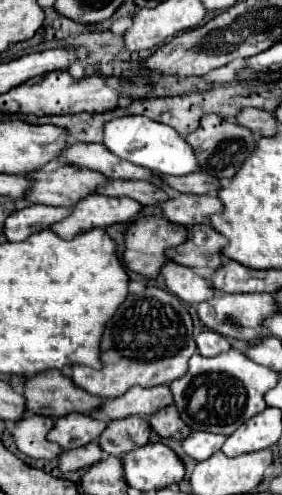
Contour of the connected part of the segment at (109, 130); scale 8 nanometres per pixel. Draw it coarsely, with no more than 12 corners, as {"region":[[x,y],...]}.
{"region":[[140,115],[108,121],[104,145],[160,175],[198,171],[176,129]]}

